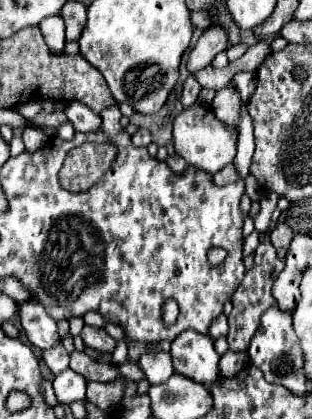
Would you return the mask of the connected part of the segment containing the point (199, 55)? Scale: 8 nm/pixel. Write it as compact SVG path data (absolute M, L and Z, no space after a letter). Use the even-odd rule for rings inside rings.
M219 28L205 30L203 36L197 40L195 48L189 52L189 60L187 60L189 74L195 74L197 70L209 66L215 54L221 50L227 50L227 36L223 36Z

